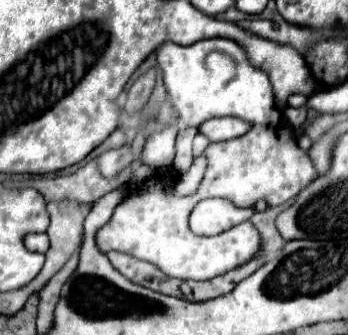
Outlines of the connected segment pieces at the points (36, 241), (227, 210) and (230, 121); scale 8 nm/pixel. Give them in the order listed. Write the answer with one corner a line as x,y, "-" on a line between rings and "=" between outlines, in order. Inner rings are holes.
34,233
34,235
28,235
28,237
24,239
24,243
26,243
26,249
36,251
36,253
46,253
48,247
50,247
48,235
46,235
46,233
=
204,199
190,215
190,229
196,235
218,235
246,219
254,209
238,209
228,199
=
220,117
220,119
210,119
198,127
198,132
206,135
210,141
228,141
234,137
240,137
252,127
248,121
236,119
236,117

